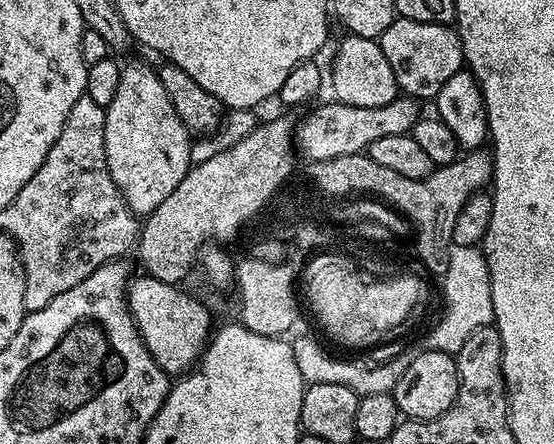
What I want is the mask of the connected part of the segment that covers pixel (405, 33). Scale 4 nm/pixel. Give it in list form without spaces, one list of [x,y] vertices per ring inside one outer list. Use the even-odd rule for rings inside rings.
[[[396,17],[392,25],[384,29],[380,44],[395,73],[399,92],[415,101],[433,100],[440,93],[440,85],[464,67],[462,43],[458,40],[457,30],[450,25],[432,25]]]

